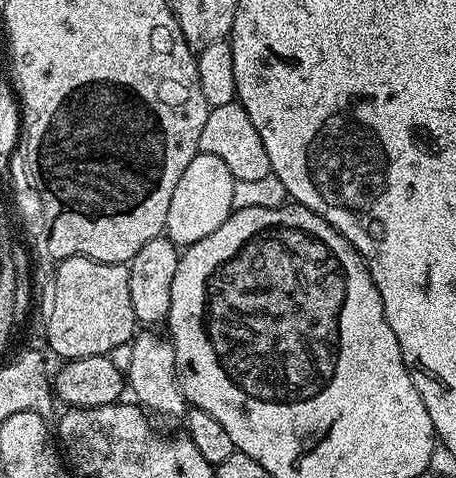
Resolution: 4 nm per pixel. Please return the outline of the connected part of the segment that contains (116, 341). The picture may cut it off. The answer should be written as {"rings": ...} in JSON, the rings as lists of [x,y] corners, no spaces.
{"rings":[[[71,256],[59,261],[56,274],[54,310],[48,314],[48,347],[53,357],[67,362],[78,358],[104,358],[116,346],[129,343],[138,331],[134,306],[130,303],[130,274],[128,264],[98,262],[89,256]]]}

